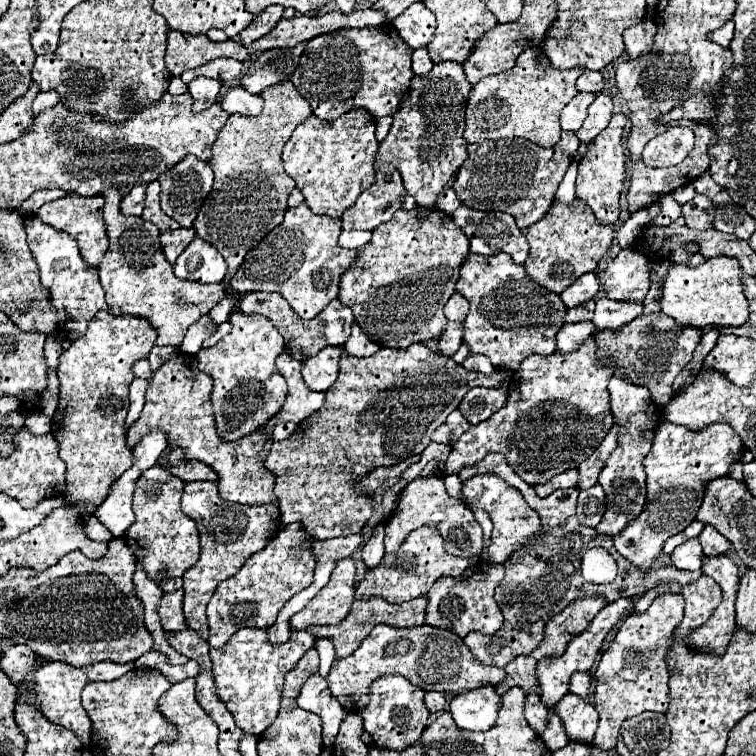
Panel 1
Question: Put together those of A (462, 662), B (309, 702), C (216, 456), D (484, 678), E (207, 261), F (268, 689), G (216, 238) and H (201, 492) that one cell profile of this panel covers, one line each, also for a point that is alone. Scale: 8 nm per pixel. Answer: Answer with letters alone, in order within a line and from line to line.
A D
B
C
E
F
G
H

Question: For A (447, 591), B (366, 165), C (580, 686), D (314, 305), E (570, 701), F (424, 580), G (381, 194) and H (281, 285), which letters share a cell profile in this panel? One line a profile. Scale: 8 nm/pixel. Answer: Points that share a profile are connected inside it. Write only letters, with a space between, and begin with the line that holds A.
A
B
C
D H
E
F
G

